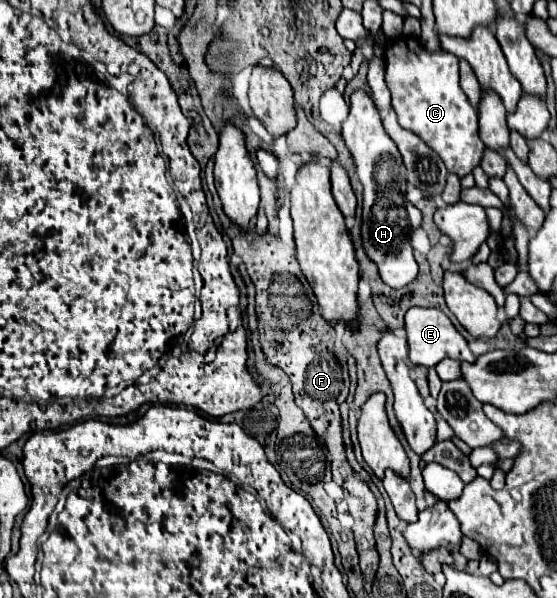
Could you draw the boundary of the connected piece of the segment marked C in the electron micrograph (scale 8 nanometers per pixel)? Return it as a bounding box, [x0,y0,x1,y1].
[385,36,485,178]

